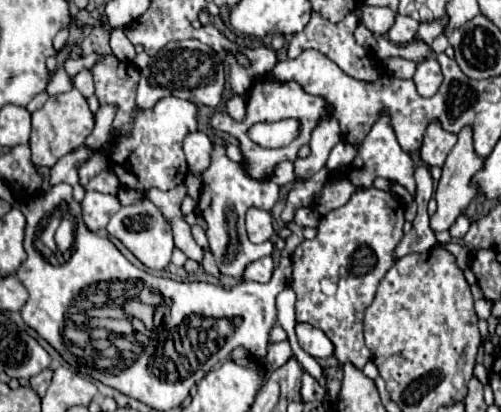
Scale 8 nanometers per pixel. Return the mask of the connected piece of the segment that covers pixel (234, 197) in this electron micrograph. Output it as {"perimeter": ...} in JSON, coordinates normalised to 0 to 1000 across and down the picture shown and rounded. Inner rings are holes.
{"perimeter":[[[445,350],[425,354],[421,403],[401,422],[401,442],[405,442],[405,466],[401,466],[397,500],[401,500],[405,529],[417,549],[413,553],[413,578],[417,578],[421,612],[433,631],[437,655],[449,670],[485,680],[485,655],[497,636],[505,636],[521,621],[537,621],[545,612],[541,587],[525,587],[517,597],[497,587],[493,563],[489,563],[489,515],[501,500],[545,505],[545,495],[557,485],[557,451],[545,437],[509,437],[509,432],[501,432],[481,398],[453,383]],[[405,476],[421,476],[417,495],[409,495],[409,500],[405,500]]]}

